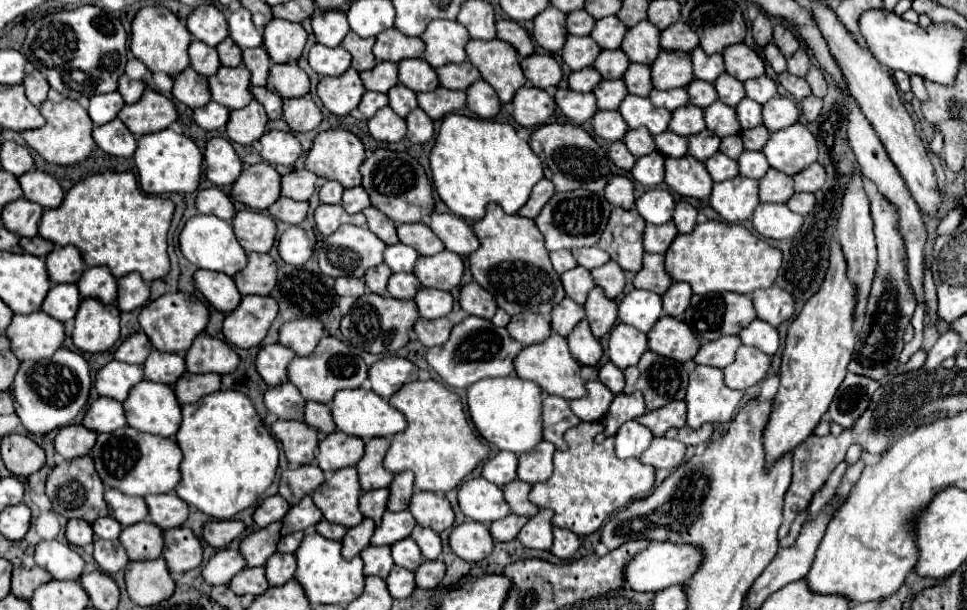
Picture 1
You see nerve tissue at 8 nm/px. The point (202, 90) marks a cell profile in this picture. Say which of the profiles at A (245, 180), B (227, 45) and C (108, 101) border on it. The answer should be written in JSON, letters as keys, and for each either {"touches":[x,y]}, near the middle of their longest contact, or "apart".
{"A":"apart","B":"apart","C":"apart"}

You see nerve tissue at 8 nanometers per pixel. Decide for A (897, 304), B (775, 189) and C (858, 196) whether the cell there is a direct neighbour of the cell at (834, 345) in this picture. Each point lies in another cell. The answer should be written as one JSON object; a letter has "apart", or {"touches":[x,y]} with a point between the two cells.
{"A":{"touches":[853,349]},"B":"apart","C":{"touches":[849,277]}}

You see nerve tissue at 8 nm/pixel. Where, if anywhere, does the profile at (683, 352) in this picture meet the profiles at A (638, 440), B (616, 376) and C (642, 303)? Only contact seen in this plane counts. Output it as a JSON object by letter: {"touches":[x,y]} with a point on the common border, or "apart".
{"A":"apart","B":"apart","C":{"touches":[654,323]}}

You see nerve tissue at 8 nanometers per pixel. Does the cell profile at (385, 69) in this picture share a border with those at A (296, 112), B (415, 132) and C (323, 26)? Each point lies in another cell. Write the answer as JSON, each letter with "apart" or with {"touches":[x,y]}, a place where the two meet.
{"A":"apart","B":"apart","C":"apart"}

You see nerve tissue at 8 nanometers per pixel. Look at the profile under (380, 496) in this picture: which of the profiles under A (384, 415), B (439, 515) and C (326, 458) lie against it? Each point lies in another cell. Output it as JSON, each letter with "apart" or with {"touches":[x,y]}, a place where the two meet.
{"A":"apart","B":"apart","C":"apart"}

